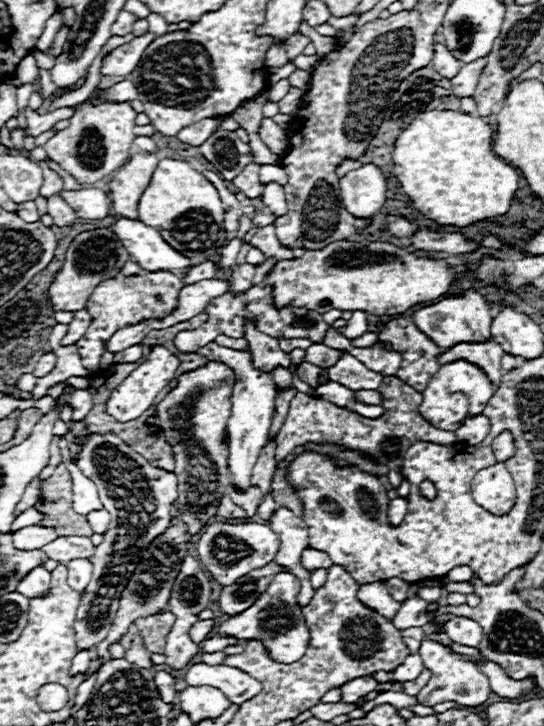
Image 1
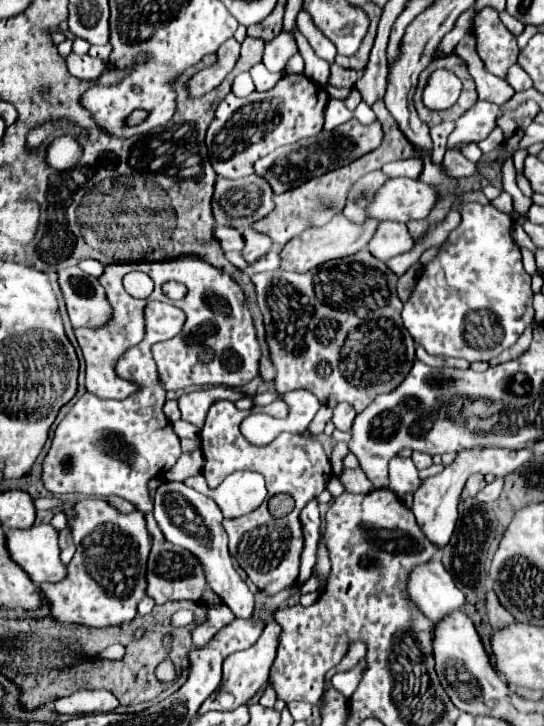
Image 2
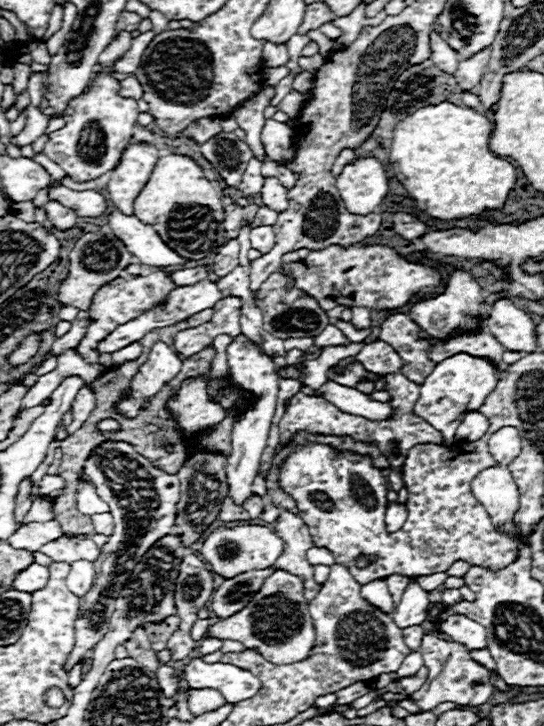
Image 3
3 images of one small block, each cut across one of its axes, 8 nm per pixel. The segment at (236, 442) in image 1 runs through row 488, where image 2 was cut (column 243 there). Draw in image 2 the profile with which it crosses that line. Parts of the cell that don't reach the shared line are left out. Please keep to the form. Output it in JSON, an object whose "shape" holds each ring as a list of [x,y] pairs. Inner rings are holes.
{"shape":[[[216,226],[214,228],[214,238],[218,240],[218,244],[220,244],[220,248],[224,252],[228,252],[228,250],[242,250],[244,248],[244,238],[242,238],[242,234],[236,228]]]}

